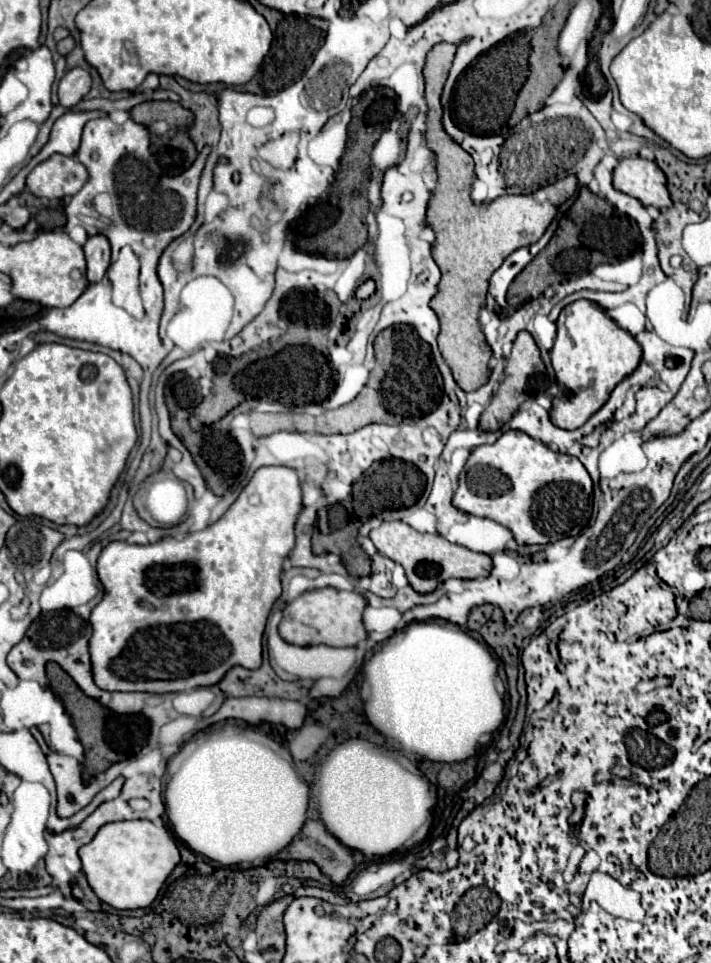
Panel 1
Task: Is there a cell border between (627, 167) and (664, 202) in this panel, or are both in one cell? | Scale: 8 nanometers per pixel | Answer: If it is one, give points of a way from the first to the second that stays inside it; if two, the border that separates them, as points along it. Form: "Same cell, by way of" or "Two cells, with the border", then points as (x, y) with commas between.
Same cell, by way of (659, 202)

